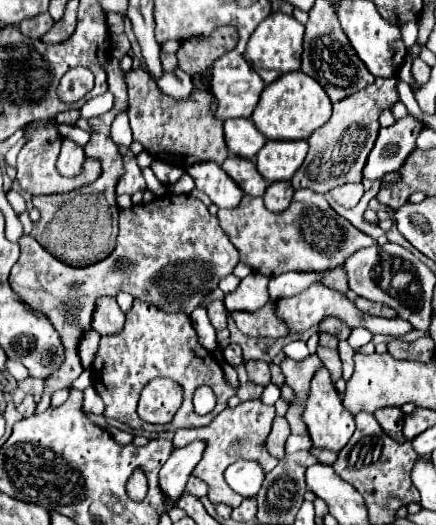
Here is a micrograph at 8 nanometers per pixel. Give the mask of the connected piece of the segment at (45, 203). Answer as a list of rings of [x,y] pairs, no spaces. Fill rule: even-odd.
[[[110,57],[106,61],[106,77],[110,83],[110,91],[114,93],[114,107],[100,115],[88,119],[92,133],[90,141],[84,145],[84,153],[90,159],[98,159],[102,165],[100,177],[84,187],[78,187],[70,193],[60,195],[36,195],[32,197],[34,207],[40,211],[40,221],[36,229],[32,229],[32,237],[58,261],[70,265],[70,267],[86,267],[94,265],[102,259],[106,259],[114,247],[116,247],[116,235],[118,235],[118,205],[116,205],[116,183],[124,175],[124,163],[122,155],[118,151],[118,145],[110,139],[110,125],[114,117],[128,109],[128,95],[126,95],[126,83],[124,73],[120,71],[118,59]]]

